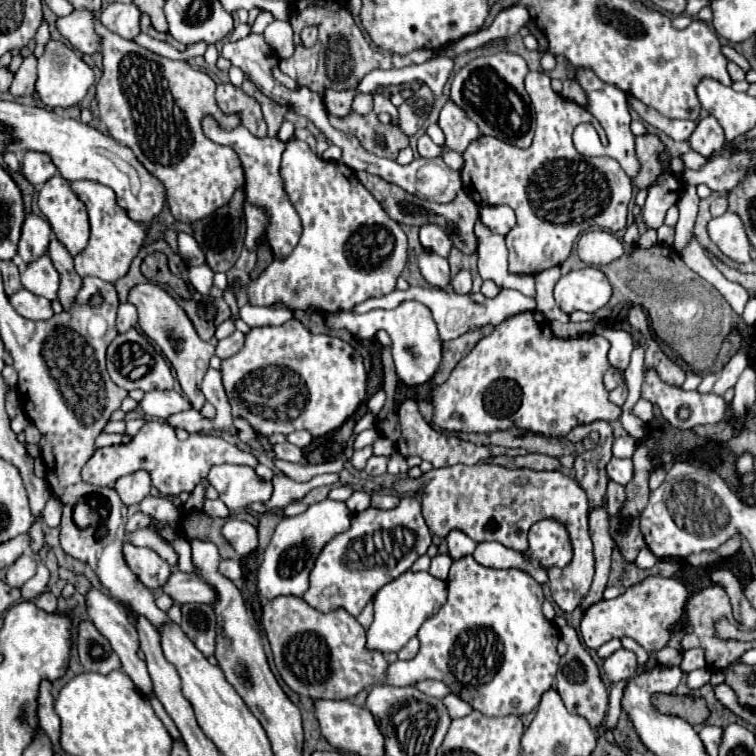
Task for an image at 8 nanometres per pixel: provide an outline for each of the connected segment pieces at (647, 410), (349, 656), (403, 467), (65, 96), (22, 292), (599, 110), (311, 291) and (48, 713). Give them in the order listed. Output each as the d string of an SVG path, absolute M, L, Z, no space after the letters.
M639 399L639 401L635 403L635 407L631 409L631 413L637 415L643 423L649 423L649 421L653 419L653 407L651 407L651 403L647 403L645 399Z
M281 595L263 605L261 623L279 675L299 695L311 699L351 699L359 691L383 681L385 657L365 647L365 629L343 609L321 613L301 597Z
M393 453L388 461L387 472L392 475L399 475L406 473L409 467L407 465L406 458L403 460L403 456L400 453Z
M49 41L45 47L43 57L37 63L37 81L35 81L35 95L41 99L45 107L51 105L79 105L83 97L87 95L89 87L93 85L93 69L81 61L81 57L75 55L73 49L69 49L61 41Z
M19 289L9 297L9 303L15 307L17 313L21 313L27 319L51 319L53 309L51 301L43 299L35 293L29 293L27 289Z
M579 67L577 73L575 73L575 79L577 83L583 87L585 95L587 95L587 111L601 123L601 127L605 129L607 133L607 139L609 139L609 145L605 147L605 155L613 157L619 161L619 165L627 171L629 177L635 177L639 173L639 161L635 159L635 135L631 133L629 125L631 125L631 115L629 115L629 105L627 105L627 95L611 85L611 83L605 83L597 77L595 71L587 69L587 67Z
M291 139L285 143L283 159L281 159L281 179L283 189L293 203L295 211L303 223L303 235L285 259L273 259L267 269L249 283L247 297L251 305L273 305L285 303L289 309L321 309L323 313L333 311L351 311L355 305L371 299L387 295L395 289L395 281L401 275L407 263L407 235L395 223L383 207L375 201L375 197L355 179L355 173L337 161L323 161L309 149L305 141Z
M43 679L39 685L39 697L37 697L37 717L39 717L39 725L47 731L47 735L51 737L55 751L59 755L63 755L63 749L59 747L59 717L55 715L53 709L53 695L51 695L51 681Z

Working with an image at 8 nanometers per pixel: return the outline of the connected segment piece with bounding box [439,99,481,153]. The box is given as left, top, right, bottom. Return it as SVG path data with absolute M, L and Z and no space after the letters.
M451 99L443 105L439 115L439 127L445 131L447 149L463 153L471 141L475 141L481 133L475 121L467 117L467 113L453 103Z

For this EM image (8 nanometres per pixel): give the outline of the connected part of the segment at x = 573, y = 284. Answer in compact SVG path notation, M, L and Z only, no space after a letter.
M585 267L563 275L555 285L555 301L563 313L595 313L611 299L611 285L597 267Z

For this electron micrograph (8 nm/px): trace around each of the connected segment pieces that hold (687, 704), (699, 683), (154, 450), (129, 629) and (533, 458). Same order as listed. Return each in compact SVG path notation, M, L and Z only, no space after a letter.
M653 695L651 701L659 713L681 717L689 725L703 725L709 717L709 707L701 697L693 699L683 695Z
M707 667L703 669L695 669L687 675L687 687L689 689L701 689L703 685L709 683L709 677L711 677L711 671Z
M155 419L155 421L147 421L129 443L97 449L93 453L93 457L85 463L81 477L83 477L83 481L97 485L97 487L113 487L119 477L131 475L131 473L143 469L151 475L151 485L163 497L177 497L183 491L191 493L195 489L195 485L207 477L207 471L219 463L235 463L235 465L239 463L239 465L255 467L255 465L259 465L259 459L249 451L237 449L235 445L227 443L221 437L193 433L193 435L189 435L189 439L179 441L175 437L175 431L171 427L167 427L167 423Z
M91 587L85 595L85 605L87 605L87 613L89 613L89 619L93 621L93 625L97 627L97 631L109 639L113 651L119 655L121 659L121 665L123 665L123 671L133 679L133 683L145 693L153 693L153 687L151 687L151 679L149 679L149 673L147 673L147 666L145 661L141 661L137 657L137 649L139 649L139 637L137 637L137 629L135 625L127 619L127 615L123 613L123 609L109 597L105 595L103 591Z
M529 453L525 457L515 457L515 459L495 457L495 459L489 459L489 463L497 463L497 465L507 467L507 469L533 469L533 471L557 471L557 469L561 469L559 459L549 457L549 455L539 455L539 453Z

